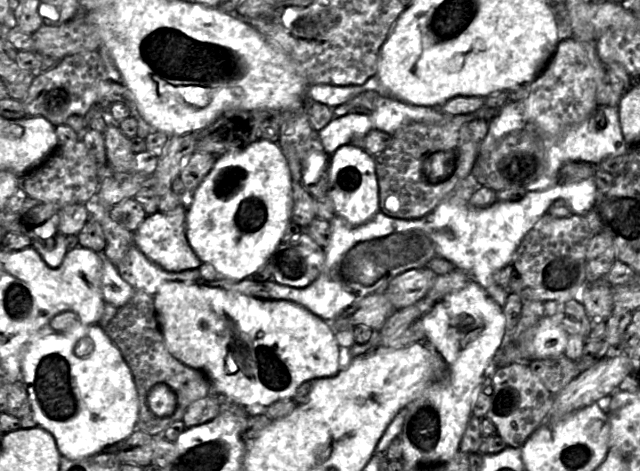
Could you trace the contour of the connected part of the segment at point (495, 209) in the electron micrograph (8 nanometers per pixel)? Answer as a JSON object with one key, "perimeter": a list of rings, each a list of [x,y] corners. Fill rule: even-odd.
{"perimeter":[[[593,179],[577,182],[558,183],[546,190],[527,191],[519,201],[496,201],[484,208],[473,208],[468,204],[455,204],[450,198],[442,201],[428,215],[417,219],[400,219],[378,212],[370,221],[354,226],[344,218],[335,216],[329,221],[331,240],[324,249],[325,262],[320,275],[310,285],[303,288],[279,284],[276,281],[257,282],[252,279],[233,280],[221,277],[217,280],[198,279],[199,285],[244,294],[256,298],[270,298],[294,302],[316,314],[323,320],[333,323],[340,314],[356,301],[374,294],[384,293],[392,279],[412,270],[427,267],[434,258],[440,257],[452,262],[458,270],[464,271],[475,280],[503,308],[508,297],[508,290],[500,287],[494,279],[495,274],[513,260],[514,254],[524,236],[536,222],[547,213],[549,206],[557,199],[567,201],[572,214],[585,216],[594,206],[598,188]]]}

